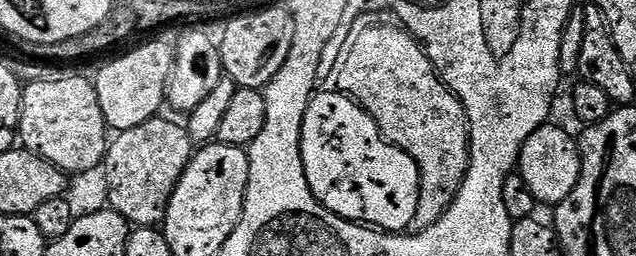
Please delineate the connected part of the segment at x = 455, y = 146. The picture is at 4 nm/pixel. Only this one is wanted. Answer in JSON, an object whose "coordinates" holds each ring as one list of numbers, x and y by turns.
{"coordinates":[[358,27,343,51,337,66,341,89,345,89,346,95,366,110,371,124,380,128,380,133,390,144,406,151,406,155,414,159,420,172,420,194,414,199,416,209,412,213,411,228,419,231,434,227,434,223,438,223,438,219,442,219,442,215,454,203,468,174,468,160,472,156,468,146,468,116,464,104,448,97,448,93,440,89,440,81,432,77,432,69,428,69,428,61,416,53,416,45,412,45,412,41,400,33,392,33,392,29]]}

